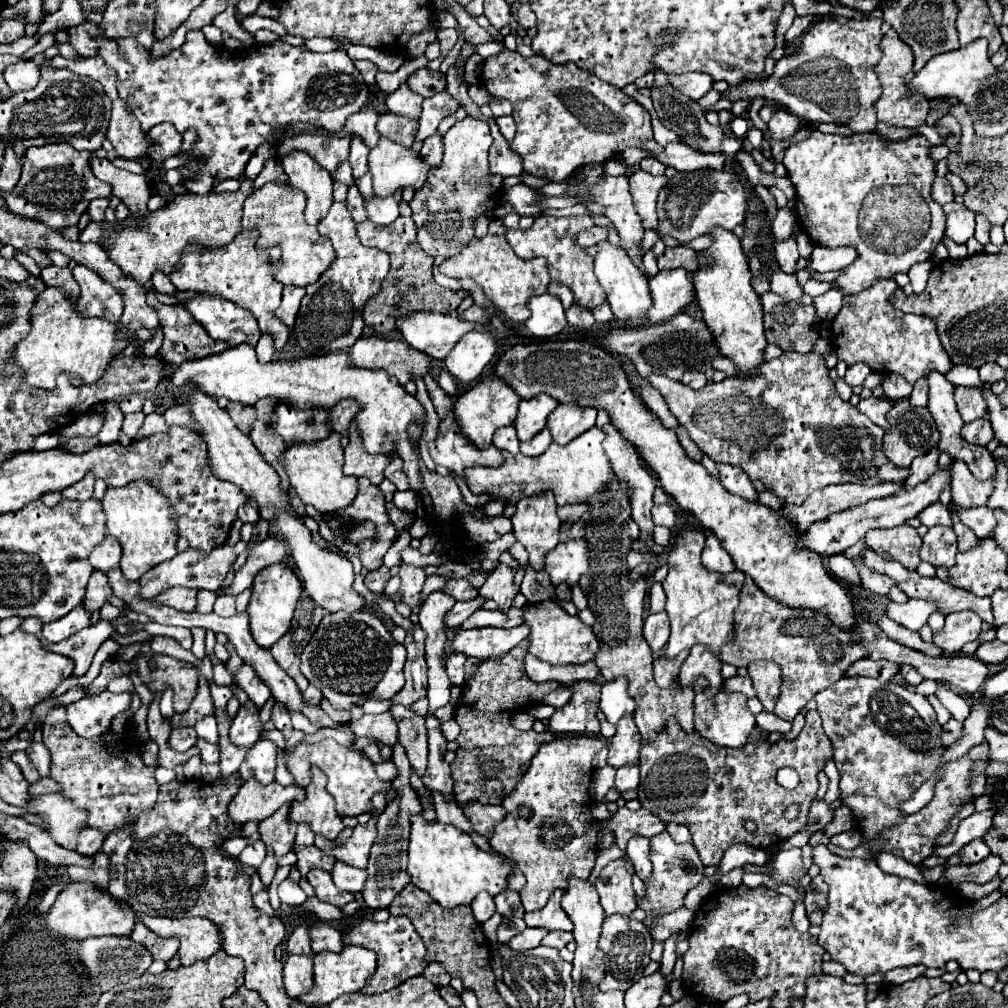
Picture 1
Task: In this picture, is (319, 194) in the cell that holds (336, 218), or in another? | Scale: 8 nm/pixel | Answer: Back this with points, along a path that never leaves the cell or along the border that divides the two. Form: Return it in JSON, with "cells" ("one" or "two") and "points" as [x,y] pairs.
{"cells":"two","points":[[318,226],[318,224],[321,222],[321,219],[323,219],[323,217],[327,215],[329,209],[331,208],[331,205],[334,203]]}

